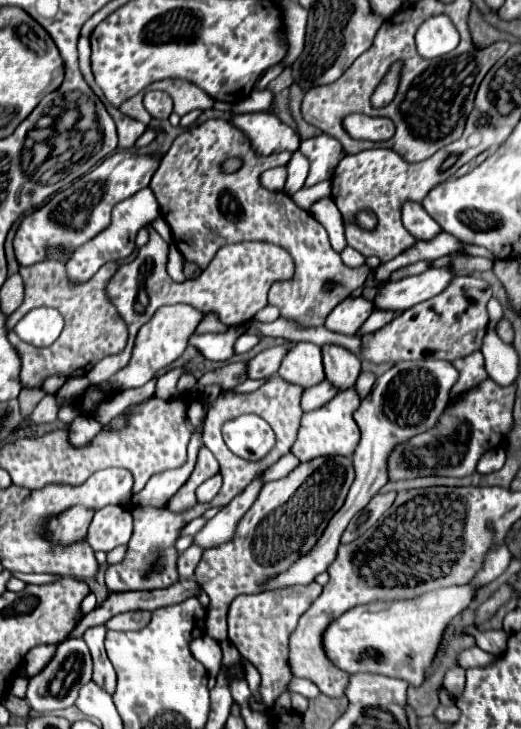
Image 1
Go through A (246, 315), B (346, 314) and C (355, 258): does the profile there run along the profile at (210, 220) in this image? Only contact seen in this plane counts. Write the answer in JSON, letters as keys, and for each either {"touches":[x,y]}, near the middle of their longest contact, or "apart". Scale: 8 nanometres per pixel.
{"A":{"touches":[267,242]},"B":{"touches":[335,306]},"C":{"touches":[347,265]}}

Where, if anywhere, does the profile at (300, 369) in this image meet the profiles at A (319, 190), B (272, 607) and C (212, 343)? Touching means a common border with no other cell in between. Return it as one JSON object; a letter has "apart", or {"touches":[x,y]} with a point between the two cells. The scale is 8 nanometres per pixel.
{"A":"apart","B":"apart","C":"apart"}

